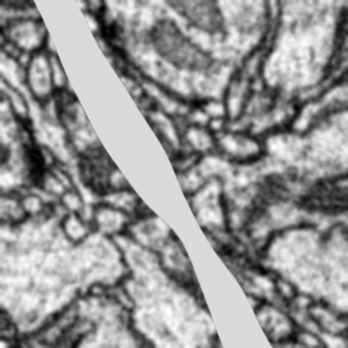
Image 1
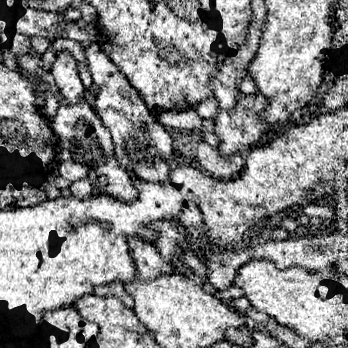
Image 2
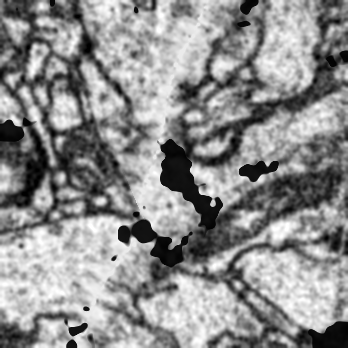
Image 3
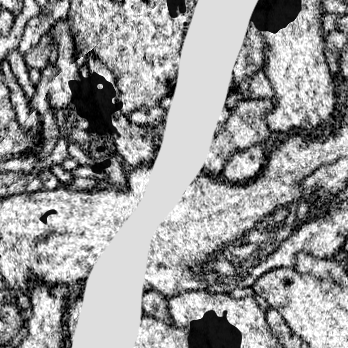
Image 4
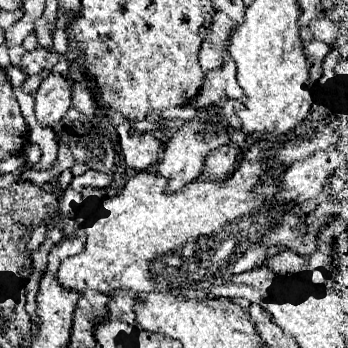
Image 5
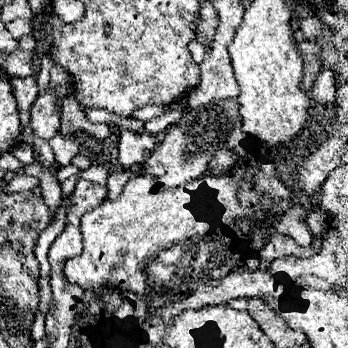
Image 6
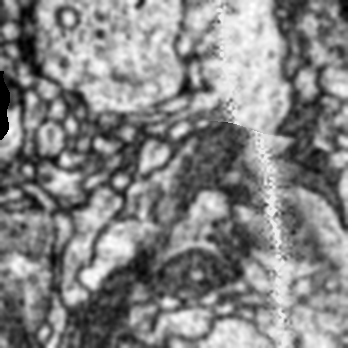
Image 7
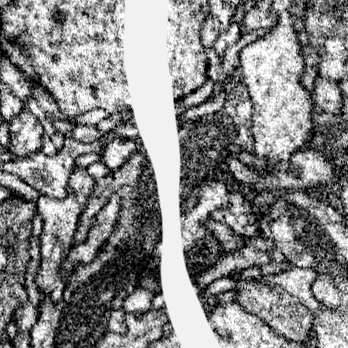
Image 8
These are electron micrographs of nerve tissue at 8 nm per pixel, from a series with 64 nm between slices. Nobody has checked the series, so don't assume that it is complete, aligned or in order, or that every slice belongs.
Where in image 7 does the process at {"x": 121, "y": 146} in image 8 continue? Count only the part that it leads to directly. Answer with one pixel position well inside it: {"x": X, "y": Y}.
{"x": 154, "y": 154}

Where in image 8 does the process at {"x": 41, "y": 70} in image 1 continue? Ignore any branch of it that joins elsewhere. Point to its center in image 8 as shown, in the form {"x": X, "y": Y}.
{"x": 26, "y": 132}

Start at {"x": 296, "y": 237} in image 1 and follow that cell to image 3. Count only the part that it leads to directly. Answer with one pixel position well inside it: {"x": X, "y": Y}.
{"x": 323, "y": 299}

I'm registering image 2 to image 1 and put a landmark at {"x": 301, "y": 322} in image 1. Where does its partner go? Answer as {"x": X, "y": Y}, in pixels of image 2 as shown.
{"x": 268, "y": 337}

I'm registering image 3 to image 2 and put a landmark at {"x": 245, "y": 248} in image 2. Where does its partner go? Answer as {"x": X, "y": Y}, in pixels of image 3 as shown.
{"x": 242, "y": 230}

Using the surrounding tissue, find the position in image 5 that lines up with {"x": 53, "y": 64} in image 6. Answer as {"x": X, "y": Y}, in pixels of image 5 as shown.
{"x": 52, "y": 64}

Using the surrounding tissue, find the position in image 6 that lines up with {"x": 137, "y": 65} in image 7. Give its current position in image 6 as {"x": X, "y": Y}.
{"x": 145, "y": 59}

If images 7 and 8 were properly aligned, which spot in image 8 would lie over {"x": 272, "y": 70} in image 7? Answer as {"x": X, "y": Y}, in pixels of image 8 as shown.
{"x": 298, "y": 80}

